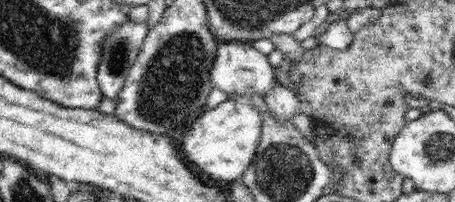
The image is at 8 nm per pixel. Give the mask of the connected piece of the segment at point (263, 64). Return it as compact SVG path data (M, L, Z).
M224 42L215 47L215 57L211 61L210 83L225 93L247 93L252 98L253 93L264 93L267 87L276 79L268 55L261 54L251 43Z

